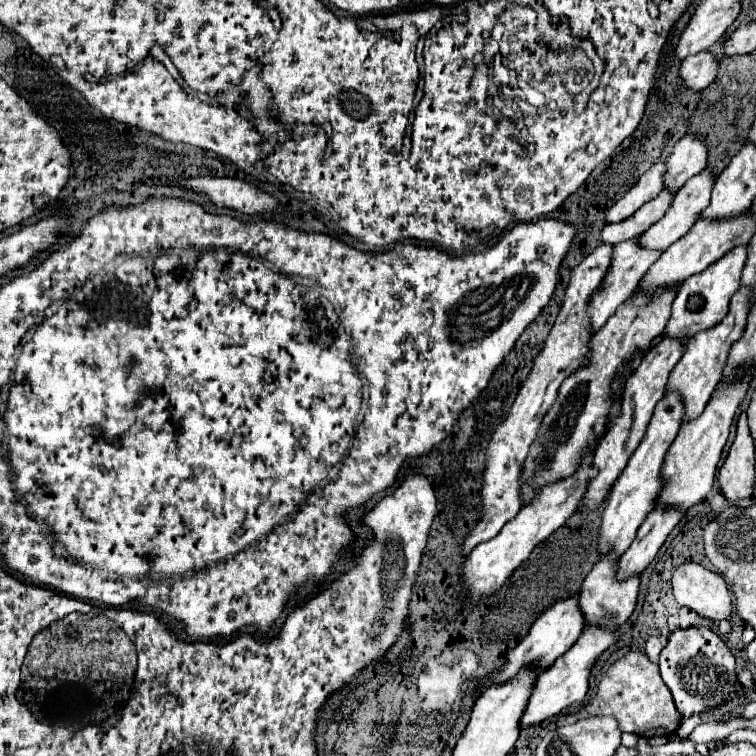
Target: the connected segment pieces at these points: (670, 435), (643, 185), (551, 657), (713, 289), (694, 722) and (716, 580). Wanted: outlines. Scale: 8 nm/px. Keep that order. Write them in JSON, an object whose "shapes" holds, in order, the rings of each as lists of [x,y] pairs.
{"shapes":[[[[664,395],[664,399],[654,409],[654,415],[650,419],[644,439],[640,441],[640,445],[632,453],[626,469],[622,471],[622,475],[616,479],[616,483],[612,487],[608,507],[604,511],[602,527],[600,527],[600,551],[602,553],[608,553],[610,549],[614,549],[618,555],[622,555],[630,547],[630,543],[632,543],[638,527],[646,519],[646,515],[654,509],[656,499],[664,487],[664,481],[660,477],[660,467],[664,463],[664,455],[668,453],[668,447],[672,445],[672,441],[676,439],[676,435],[680,431],[682,419],[684,419],[682,399],[676,399],[676,395]]],[[[658,161],[650,171],[646,171],[640,181],[608,211],[606,221],[608,223],[620,223],[628,219],[634,211],[638,211],[644,203],[652,201],[662,189],[664,189],[664,173],[666,163]]],[[[572,595],[572,599],[564,599],[560,603],[554,603],[548,611],[544,611],[544,615],[540,615],[540,619],[534,621],[528,635],[508,655],[508,663],[502,667],[502,671],[496,671],[490,675],[492,683],[486,681],[484,685],[488,685],[488,687],[502,685],[508,679],[512,679],[522,667],[534,667],[538,671],[548,669],[560,655],[564,655],[576,643],[576,639],[580,637],[584,627],[586,627],[586,623],[584,623],[584,615],[580,615],[580,605],[576,603],[576,595]]],[[[736,247],[724,255],[724,259],[718,259],[708,267],[708,271],[702,271],[700,275],[692,275],[692,279],[686,279],[674,299],[672,305],[672,317],[664,329],[664,335],[668,337],[678,337],[678,339],[690,339],[694,333],[702,329],[710,329],[716,323],[724,319],[728,313],[728,303],[730,297],[736,293],[740,287],[740,275],[744,269],[744,259],[746,259],[746,247]]],[[[696,714],[686,720],[682,720],[679,728],[676,731],[676,734],[681,739],[687,738],[687,736],[695,729],[695,726],[698,726],[702,723],[701,719],[702,714]]],[[[684,563],[672,575],[672,589],[678,605],[688,607],[710,621],[730,619],[732,599],[722,575],[698,563]]]]}

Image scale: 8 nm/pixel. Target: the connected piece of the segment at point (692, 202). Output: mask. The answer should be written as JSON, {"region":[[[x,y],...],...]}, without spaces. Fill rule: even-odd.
{"region":[[[704,169],[702,173],[694,175],[688,183],[684,183],[684,187],[676,193],[676,199],[672,201],[666,215],[640,235],[640,245],[664,251],[682,235],[686,235],[700,217],[700,213],[708,207],[714,181],[716,175]]]}

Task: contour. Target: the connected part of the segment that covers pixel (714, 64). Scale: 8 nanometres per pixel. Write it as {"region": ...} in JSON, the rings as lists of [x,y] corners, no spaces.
{"region":[[[700,51],[682,61],[680,77],[686,87],[702,91],[712,83],[712,79],[716,79],[718,69],[720,69],[720,59],[716,59],[714,53],[710,51]]]}

